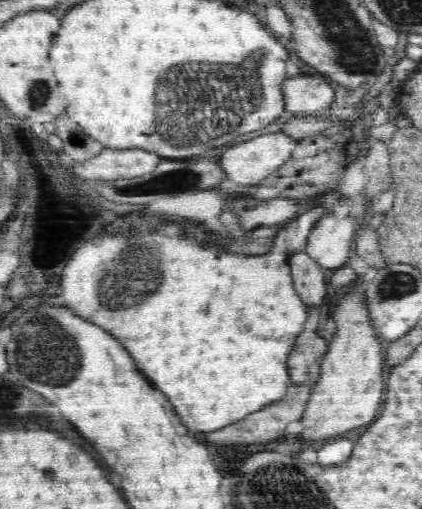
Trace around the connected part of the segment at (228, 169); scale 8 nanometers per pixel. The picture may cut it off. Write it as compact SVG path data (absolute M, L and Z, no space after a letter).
M282 131L260 135L248 141L236 143L222 155L218 155L218 164L224 168L228 179L238 185L258 185L267 174L282 167L290 157L297 141Z

